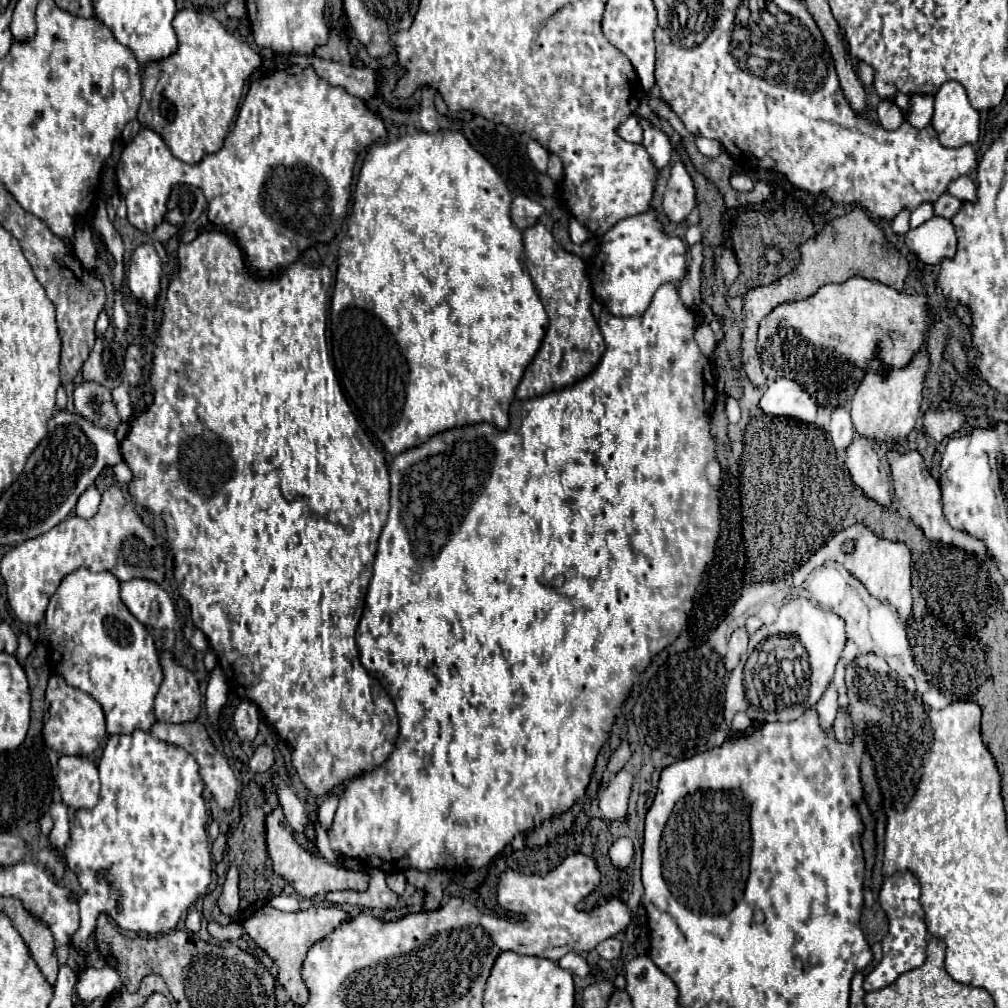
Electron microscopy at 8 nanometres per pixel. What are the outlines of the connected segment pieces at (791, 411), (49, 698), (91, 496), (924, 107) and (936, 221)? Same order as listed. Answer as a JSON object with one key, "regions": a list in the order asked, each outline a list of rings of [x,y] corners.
{"regions":[[[[790,377],[774,379],[760,399],[760,409],[768,415],[788,415],[810,424],[816,421],[818,407],[818,401]]],[[[52,675],[46,689],[46,705],[44,705],[44,727],[42,739],[44,743],[62,753],[62,755],[90,755],[100,745],[104,745],[108,737],[106,719],[102,707],[82,691],[68,687],[60,675]]],[[[94,486],[89,487],[86,491],[84,491],[84,495],[80,495],[80,499],[78,499],[78,503],[76,503],[76,509],[74,509],[74,513],[76,513],[78,517],[84,517],[84,519],[88,519],[88,517],[96,515],[100,501],[101,494],[98,489]]],[[[912,95],[910,97],[910,113],[906,119],[914,127],[922,129],[932,121],[932,111],[934,111],[934,99],[930,95]]],[[[934,215],[920,227],[906,233],[906,245],[916,253],[922,265],[942,263],[944,257],[952,257],[956,253],[954,225],[950,219]]]]}

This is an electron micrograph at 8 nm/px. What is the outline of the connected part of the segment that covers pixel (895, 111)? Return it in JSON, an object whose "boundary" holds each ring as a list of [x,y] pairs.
{"boundary":[[[880,101],[880,105],[878,105],[878,123],[884,129],[898,129],[902,121],[904,121],[904,115],[892,101]]]}

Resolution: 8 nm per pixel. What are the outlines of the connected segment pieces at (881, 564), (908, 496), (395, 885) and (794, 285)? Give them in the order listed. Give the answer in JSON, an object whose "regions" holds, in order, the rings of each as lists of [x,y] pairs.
{"regions":[[[[854,523],[848,529],[838,531],[824,547],[792,573],[792,584],[800,585],[809,573],[821,566],[828,559],[840,561],[852,575],[856,575],[870,591],[872,597],[880,601],[888,601],[894,605],[902,619],[908,619],[912,613],[912,593],[910,593],[910,575],[912,575],[912,557],[910,549],[904,543],[894,543],[884,537],[878,537],[864,523]]],[[[888,449],[886,451],[886,459],[890,465],[890,473],[892,473],[892,485],[896,491],[896,497],[900,499],[900,505],[904,507],[904,511],[908,513],[908,517],[924,531],[924,535],[932,541],[942,541],[948,545],[956,545],[960,549],[972,551],[976,555],[980,555],[984,561],[988,561],[988,553],[984,543],[980,543],[980,539],[968,535],[966,531],[958,531],[954,529],[944,513],[942,513],[942,497],[940,497],[940,485],[938,481],[932,477],[932,473],[926,469],[924,459],[918,451],[906,451],[906,453],[898,453],[896,449]]],[[[390,873],[390,875],[386,877],[386,883],[388,883],[388,887],[390,887],[396,895],[402,895],[402,893],[404,893],[404,887],[406,887],[406,877],[404,877],[404,873]]],[[[856,207],[844,217],[836,217],[834,221],[826,223],[826,227],[812,239],[804,241],[800,245],[800,263],[792,269],[792,273],[776,279],[770,285],[760,285],[752,287],[744,295],[744,307],[742,307],[742,361],[744,369],[754,385],[764,385],[766,377],[760,369],[760,357],[756,353],[756,333],[758,333],[758,323],[776,303],[784,301],[796,301],[796,299],[806,299],[808,295],[816,293],[824,283],[842,283],[844,279],[852,275],[860,275],[866,279],[876,279],[880,283],[888,283],[890,287],[896,287],[902,291],[904,279],[908,275],[908,259],[900,255],[888,241],[884,231],[872,223],[872,219],[864,213],[864,209]]]]}

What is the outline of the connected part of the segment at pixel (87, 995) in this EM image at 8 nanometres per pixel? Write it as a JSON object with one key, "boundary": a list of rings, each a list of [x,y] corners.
{"boundary":[[[84,967],[78,973],[74,983],[74,993],[80,999],[80,1005],[90,1005],[94,999],[110,999],[122,987],[120,977],[112,967]]]}

